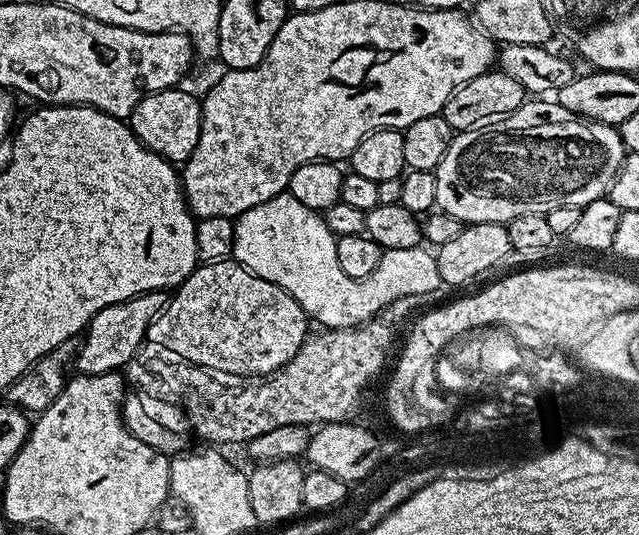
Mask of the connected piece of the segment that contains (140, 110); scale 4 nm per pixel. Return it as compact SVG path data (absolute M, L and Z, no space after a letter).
M184 87L168 88L147 94L135 106L127 121L129 129L139 138L145 148L169 160L174 166L184 165L191 158L195 146L199 146L201 134L201 100L191 93L184 92Z

